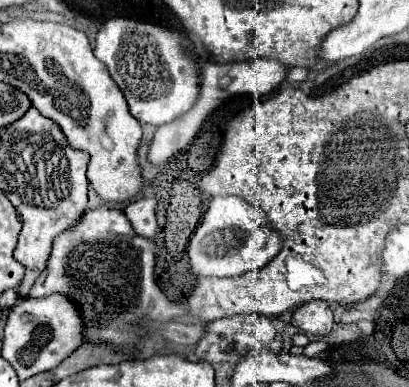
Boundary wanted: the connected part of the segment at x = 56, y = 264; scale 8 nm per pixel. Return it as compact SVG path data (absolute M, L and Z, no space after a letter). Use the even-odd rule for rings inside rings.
M108 205L86 209L76 225L54 239L48 265L34 281L30 297L60 293L72 299L84 319L84 343L104 343L110 345L112 351L122 351L124 355L132 355L132 359L144 361L158 355L166 345L166 339L160 331L142 327L142 323L168 323L188 313L184 305L172 303L156 285L154 265L154 241L136 235L124 211Z

